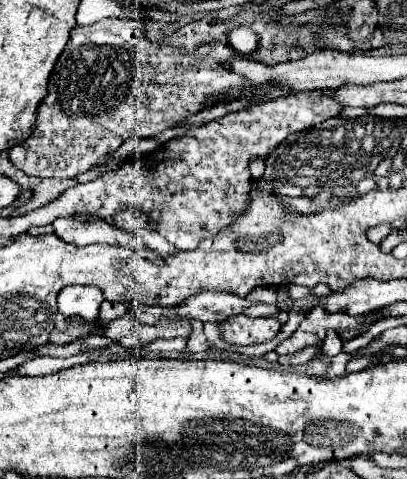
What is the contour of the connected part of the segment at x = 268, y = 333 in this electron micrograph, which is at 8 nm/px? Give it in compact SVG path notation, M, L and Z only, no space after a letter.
M233 316L227 322L219 324L219 330L227 342L249 346L257 342L267 342L277 336L283 324L273 318L247 318L247 316Z

